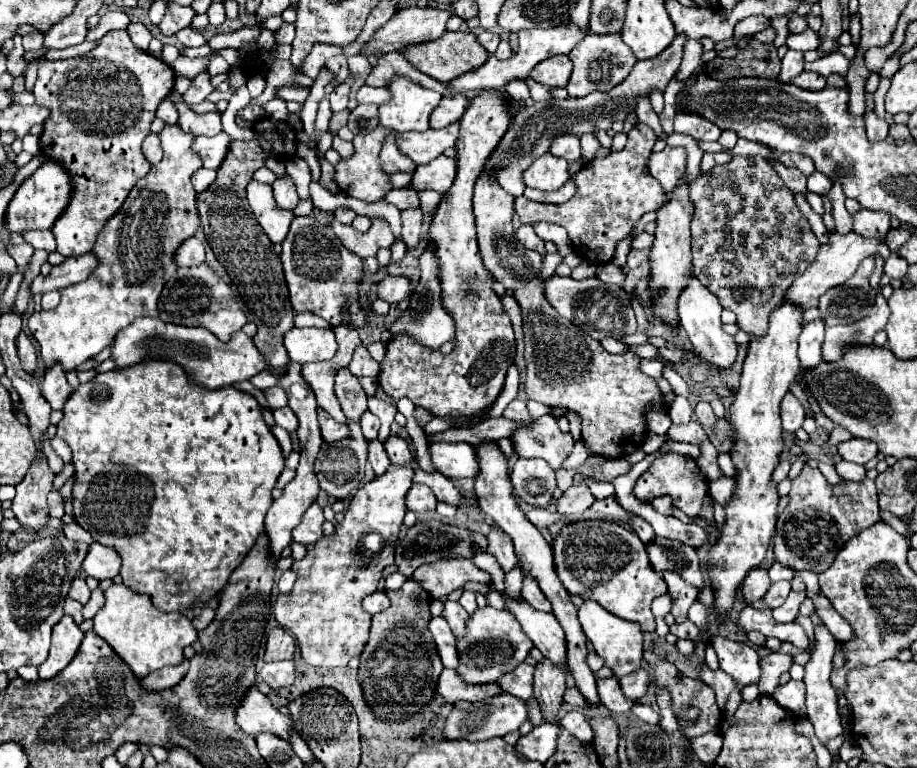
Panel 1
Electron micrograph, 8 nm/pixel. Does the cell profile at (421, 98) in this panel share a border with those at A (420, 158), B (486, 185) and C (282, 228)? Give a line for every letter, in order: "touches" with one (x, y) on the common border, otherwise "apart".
A: touches (411, 130)
B: apart
C: apart

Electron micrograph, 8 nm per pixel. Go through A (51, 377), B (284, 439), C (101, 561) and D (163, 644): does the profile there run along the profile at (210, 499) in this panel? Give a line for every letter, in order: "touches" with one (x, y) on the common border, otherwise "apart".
A: touches (67, 399)
B: touches (278, 443)
C: touches (114, 551)
D: touches (150, 600)

